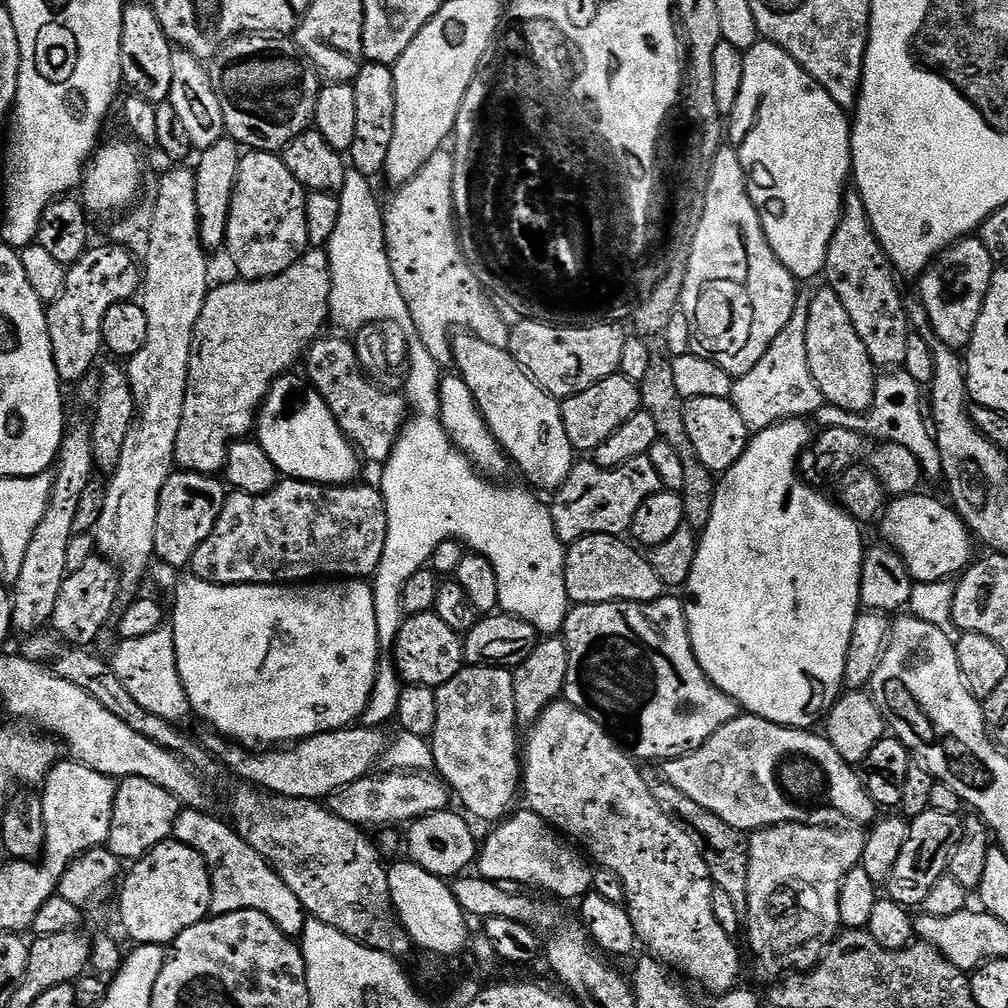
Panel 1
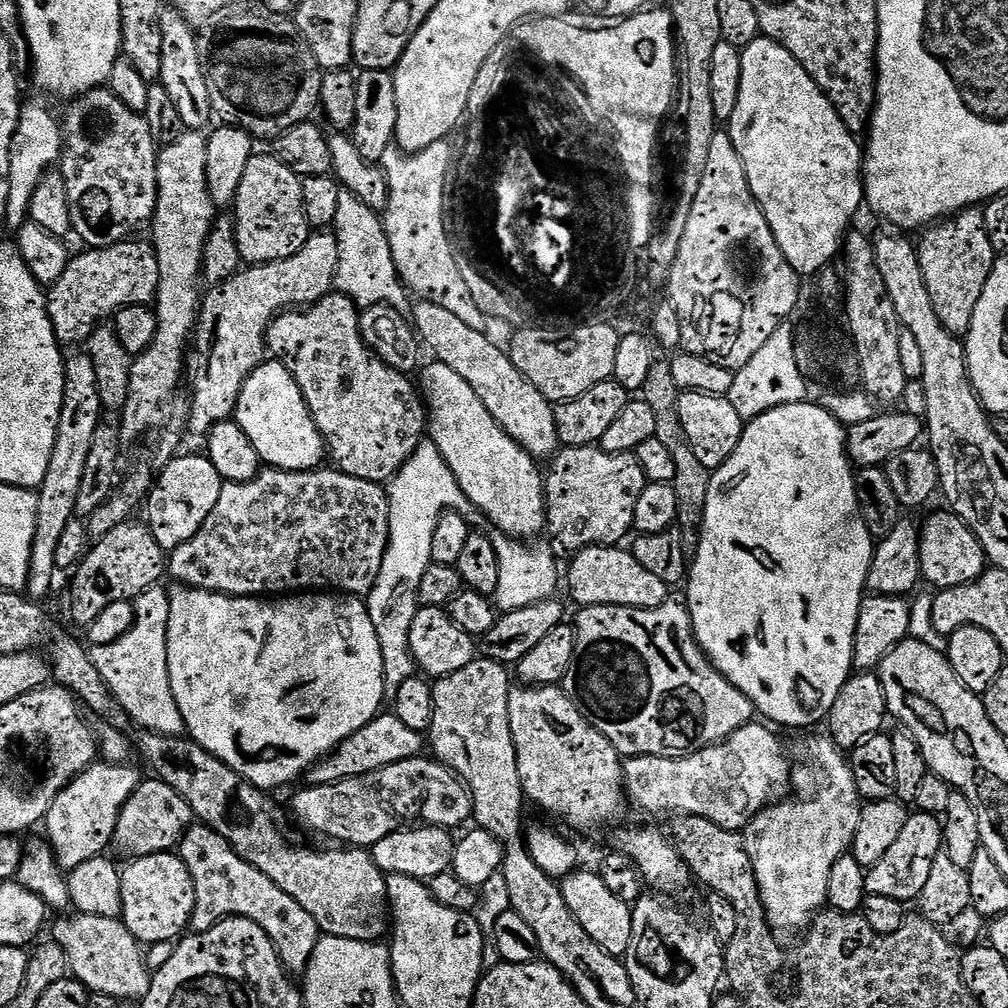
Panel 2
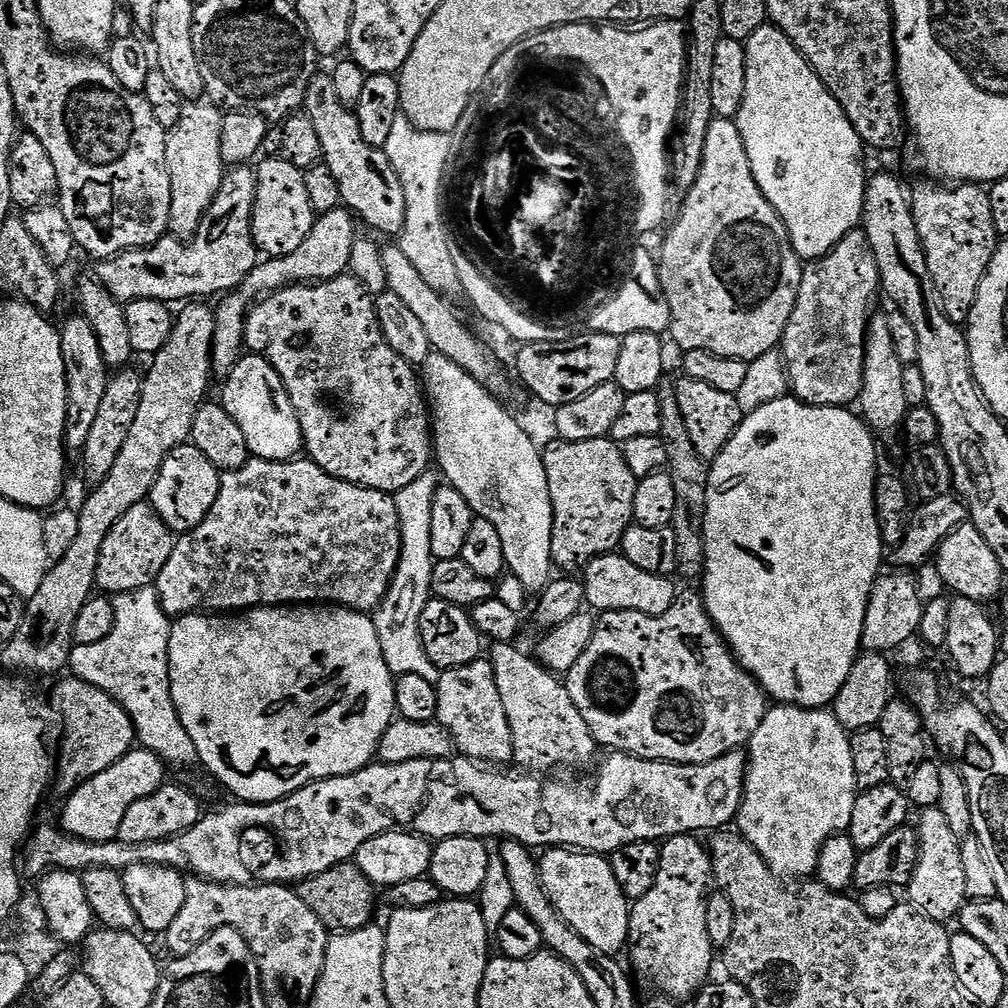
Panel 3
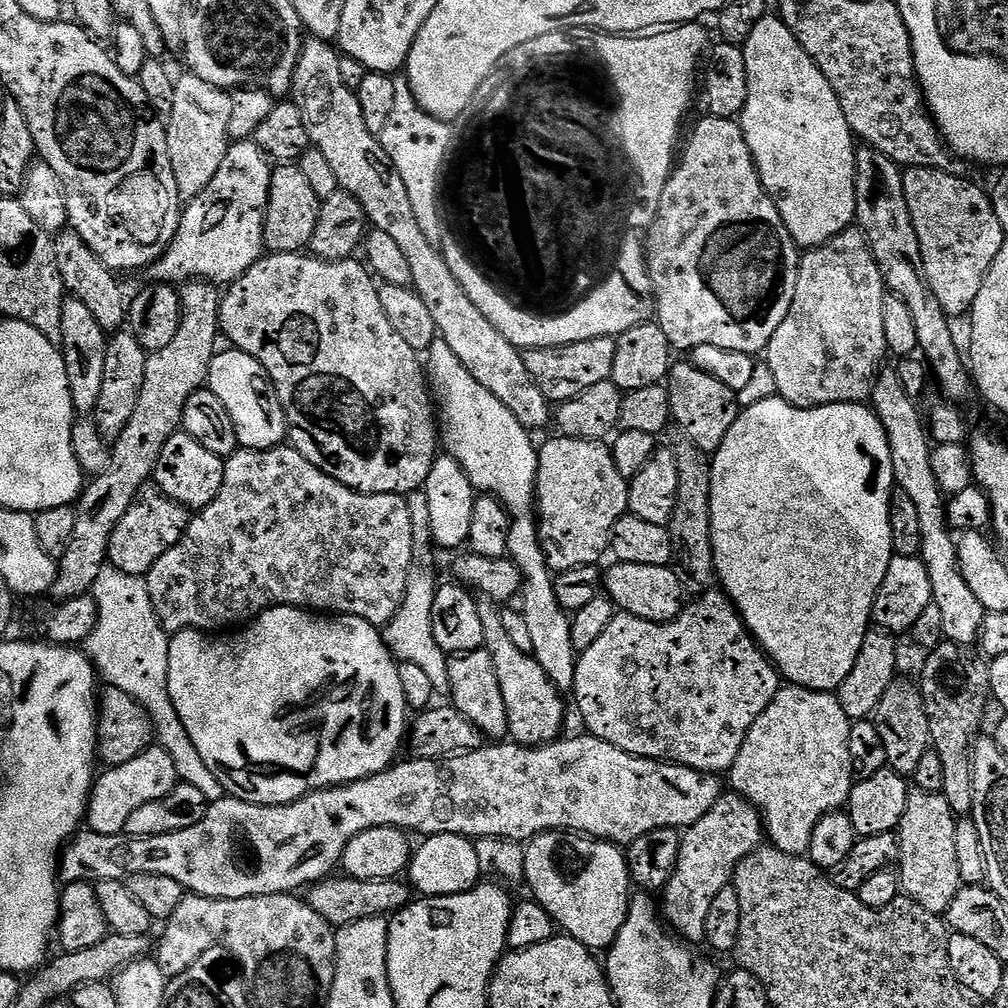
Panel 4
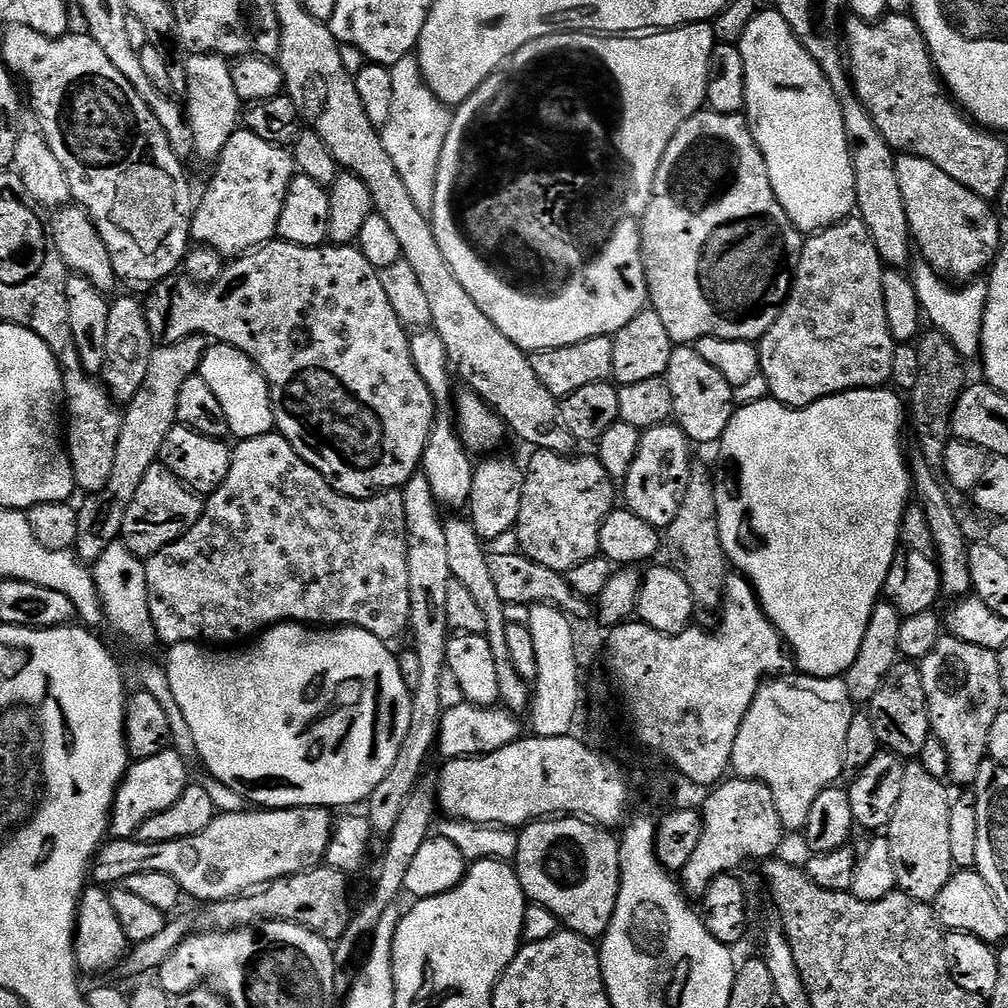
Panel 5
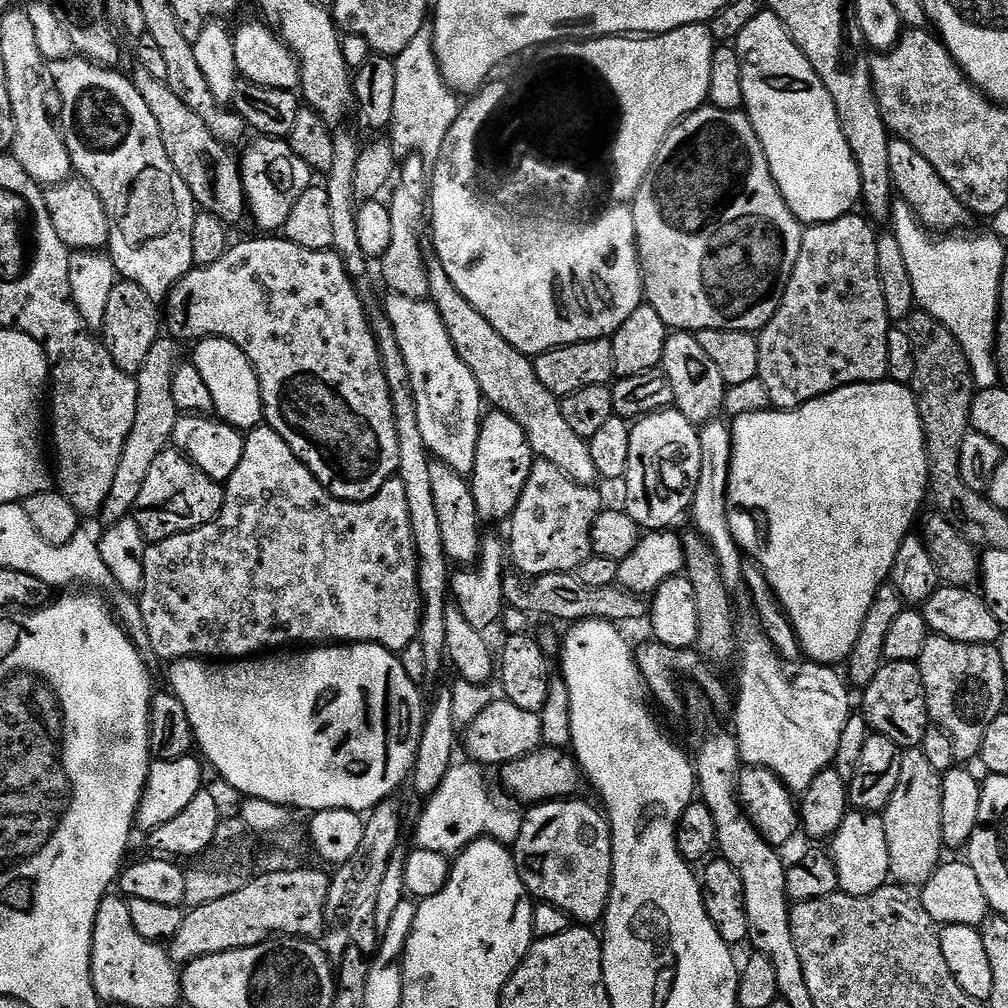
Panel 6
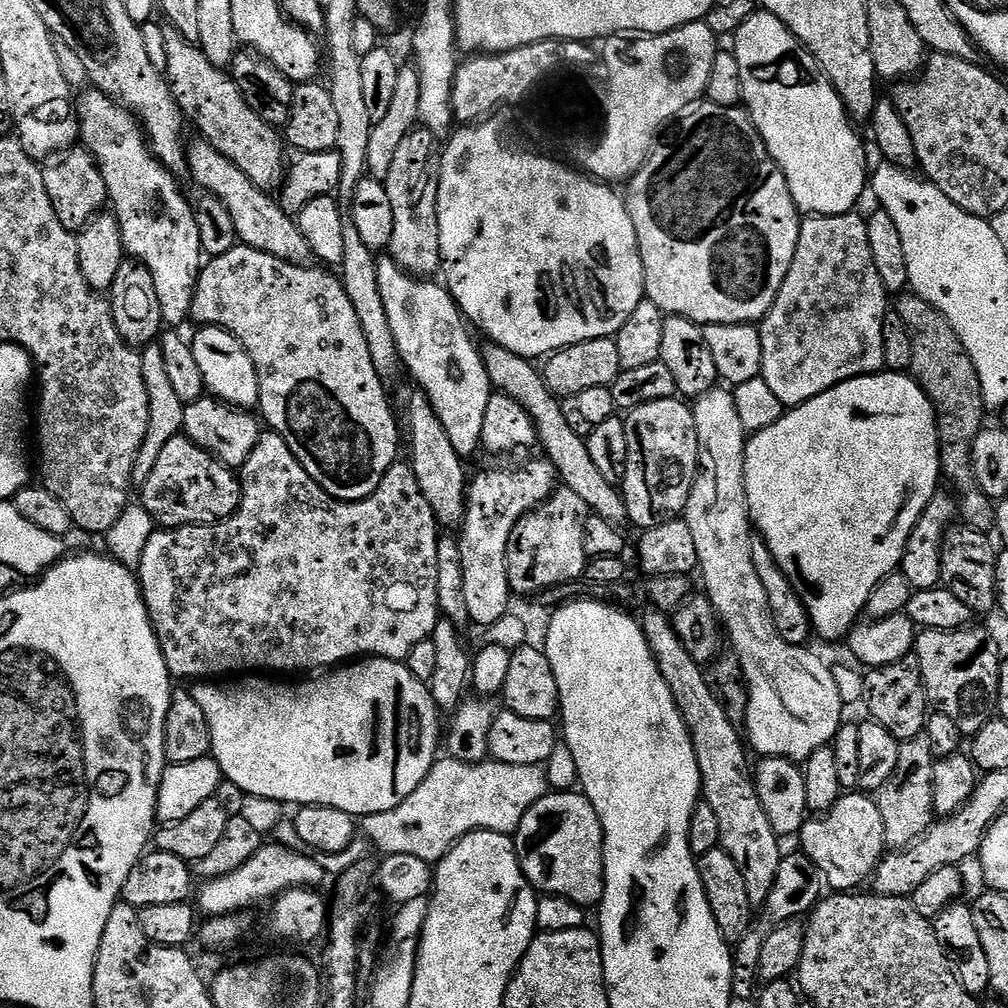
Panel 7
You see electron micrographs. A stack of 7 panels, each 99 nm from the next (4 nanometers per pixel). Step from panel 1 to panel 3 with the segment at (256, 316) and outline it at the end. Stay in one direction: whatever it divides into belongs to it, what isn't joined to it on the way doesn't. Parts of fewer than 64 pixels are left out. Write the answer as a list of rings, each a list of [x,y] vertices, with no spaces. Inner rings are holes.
[[[343,206],[329,212],[319,213],[306,242],[302,242],[302,246],[298,246],[298,250],[294,250],[294,254],[268,258],[257,263],[256,269],[240,283],[239,288],[234,292],[227,293],[219,301],[219,303],[221,302],[220,308],[215,309],[216,325],[212,343],[212,371],[217,377],[227,377],[245,351],[244,321],[249,308],[257,300],[267,296],[269,292],[286,288],[289,284],[333,280],[349,271],[350,254],[358,239],[356,226],[358,226],[357,218]]]

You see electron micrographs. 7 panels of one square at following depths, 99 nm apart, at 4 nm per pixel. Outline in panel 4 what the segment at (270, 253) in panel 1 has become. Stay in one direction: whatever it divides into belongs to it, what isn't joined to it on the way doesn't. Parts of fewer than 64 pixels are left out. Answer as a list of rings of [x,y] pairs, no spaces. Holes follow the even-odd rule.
[[[280,162],[272,169],[272,181],[268,191],[268,209],[264,219],[264,246],[269,253],[304,252],[311,245],[314,230],[318,226],[318,214],[322,201],[302,175],[299,163]]]

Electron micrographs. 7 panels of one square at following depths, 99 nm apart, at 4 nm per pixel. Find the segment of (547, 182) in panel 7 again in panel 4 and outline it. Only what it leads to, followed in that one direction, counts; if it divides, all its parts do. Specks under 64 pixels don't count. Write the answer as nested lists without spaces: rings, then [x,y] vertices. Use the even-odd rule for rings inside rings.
[[[636,234],[625,236],[621,246],[620,254],[615,258],[616,276],[611,276],[611,283],[604,285],[604,288],[596,292],[588,303],[581,304],[569,316],[559,320],[537,320],[532,316],[525,316],[525,311],[514,306],[486,280],[478,274],[470,262],[466,260],[460,243],[457,239],[445,239],[442,244],[444,261],[454,270],[454,278],[462,282],[462,290],[470,294],[470,302],[498,326],[498,330],[515,348],[527,350],[530,348],[549,348],[550,346],[562,346],[570,342],[586,342],[590,338],[602,338],[603,336],[617,337],[630,326],[638,326],[649,319],[654,308],[652,299],[652,283],[648,277],[648,265],[646,263],[646,248],[641,237]]]

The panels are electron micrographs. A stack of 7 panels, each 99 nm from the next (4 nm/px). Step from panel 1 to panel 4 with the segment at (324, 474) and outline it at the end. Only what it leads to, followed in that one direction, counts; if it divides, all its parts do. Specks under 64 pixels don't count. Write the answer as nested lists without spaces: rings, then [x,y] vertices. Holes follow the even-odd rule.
[[[231,346],[217,351],[210,362],[207,391],[218,394],[222,398],[222,406],[234,418],[234,430],[238,430],[240,448],[266,450],[278,448],[285,443],[288,434],[288,419],[282,410],[282,402],[278,402],[278,394],[268,371],[250,354]]]

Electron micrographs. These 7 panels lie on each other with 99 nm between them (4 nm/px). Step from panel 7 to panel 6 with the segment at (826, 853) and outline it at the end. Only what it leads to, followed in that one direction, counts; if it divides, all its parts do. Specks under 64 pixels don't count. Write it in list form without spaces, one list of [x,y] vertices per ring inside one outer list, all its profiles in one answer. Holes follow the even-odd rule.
[[[849,811],[842,826],[830,841],[830,855],[836,863],[839,891],[848,896],[869,896],[889,883],[890,846],[886,846],[883,815],[874,812]]]

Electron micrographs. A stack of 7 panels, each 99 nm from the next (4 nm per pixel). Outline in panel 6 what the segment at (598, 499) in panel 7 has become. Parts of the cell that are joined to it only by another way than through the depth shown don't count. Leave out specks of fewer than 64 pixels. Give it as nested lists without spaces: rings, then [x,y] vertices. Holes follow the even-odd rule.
[[[432,258],[428,260],[428,273],[430,274],[430,290],[428,291],[428,300],[442,314],[442,320],[450,338],[454,342],[454,348],[470,366],[470,372],[474,378],[478,378],[480,393],[483,394],[485,401],[495,411],[510,414],[522,430],[526,430],[528,441],[532,447],[533,453],[539,459],[546,462],[554,462],[566,478],[570,478],[579,484],[595,485],[598,477],[594,470],[594,458],[590,455],[590,446],[588,441],[583,440],[578,434],[574,434],[574,429],[562,418],[560,409],[560,400],[542,382],[538,382],[536,365],[524,353],[518,351],[450,282],[450,274],[440,263],[439,259]]]

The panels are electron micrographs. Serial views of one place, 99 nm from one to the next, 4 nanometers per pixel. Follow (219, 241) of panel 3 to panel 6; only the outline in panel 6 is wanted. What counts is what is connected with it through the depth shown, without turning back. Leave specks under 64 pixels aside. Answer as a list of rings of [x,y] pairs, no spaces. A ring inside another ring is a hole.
[[[256,138],[256,141],[239,157],[240,177],[244,183],[244,199],[250,209],[250,216],[256,219],[261,233],[276,234],[286,226],[298,198],[313,187],[312,168],[294,154],[294,150],[284,138]]]

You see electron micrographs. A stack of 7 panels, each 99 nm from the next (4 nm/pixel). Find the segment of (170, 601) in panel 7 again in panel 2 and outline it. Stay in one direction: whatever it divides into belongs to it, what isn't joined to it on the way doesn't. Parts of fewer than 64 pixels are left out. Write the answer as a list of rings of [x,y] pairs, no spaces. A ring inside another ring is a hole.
[[[321,466],[310,472],[281,472],[278,468],[265,467],[253,480],[242,482],[225,482],[222,494],[218,494],[218,502],[210,518],[182,546],[178,546],[170,553],[170,576],[177,584],[184,584],[187,588],[197,588],[207,592],[220,592],[223,596],[255,596],[257,598],[276,598],[281,594],[303,594],[313,590],[327,590],[332,594],[351,594],[357,598],[366,598],[374,590],[378,582],[378,574],[382,570],[382,558],[386,558],[388,549],[388,535],[390,534],[390,506],[388,493],[381,485],[348,476],[345,472],[333,470],[331,467]]]

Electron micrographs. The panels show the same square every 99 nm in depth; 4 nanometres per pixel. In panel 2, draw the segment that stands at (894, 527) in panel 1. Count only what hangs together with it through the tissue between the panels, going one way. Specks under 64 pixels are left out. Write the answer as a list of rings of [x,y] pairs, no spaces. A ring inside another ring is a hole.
[[[951,510],[936,512],[919,529],[921,577],[933,584],[933,589],[943,590],[974,582],[986,571],[984,547],[978,542],[974,530],[964,519]]]

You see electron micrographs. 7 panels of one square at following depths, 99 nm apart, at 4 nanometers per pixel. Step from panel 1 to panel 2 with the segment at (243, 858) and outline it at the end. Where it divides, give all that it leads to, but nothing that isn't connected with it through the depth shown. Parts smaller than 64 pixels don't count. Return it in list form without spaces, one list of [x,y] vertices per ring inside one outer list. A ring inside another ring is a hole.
[[[196,822],[191,828],[186,829],[184,837],[180,839],[178,845],[178,855],[184,859],[194,878],[196,901],[190,925],[193,933],[210,930],[219,920],[224,920],[227,916],[250,918],[254,922],[258,922],[258,926],[262,926],[262,930],[266,930],[270,942],[274,942],[280,960],[289,973],[303,974],[308,969],[308,963],[314,954],[314,946],[318,946],[322,933],[314,922],[314,918],[310,918],[310,914],[306,914],[306,910],[302,910],[302,906],[298,906],[298,902],[294,902],[294,898],[290,898],[290,894],[286,894],[286,890],[278,890],[278,886],[274,886],[274,882],[270,882],[270,878],[266,878],[266,874],[262,874],[262,870],[258,870],[253,864],[243,860],[233,850],[232,844],[207,824]]]

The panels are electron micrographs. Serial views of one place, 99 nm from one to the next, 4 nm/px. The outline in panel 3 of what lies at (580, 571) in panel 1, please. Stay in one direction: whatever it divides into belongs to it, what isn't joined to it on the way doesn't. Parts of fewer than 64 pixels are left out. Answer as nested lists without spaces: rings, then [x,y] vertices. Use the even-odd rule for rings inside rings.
[[[609,554],[594,558],[582,569],[586,590],[586,604],[589,609],[601,612],[641,612],[647,616],[661,616],[670,610],[678,595],[678,588],[666,576],[646,574],[638,570],[623,554]]]

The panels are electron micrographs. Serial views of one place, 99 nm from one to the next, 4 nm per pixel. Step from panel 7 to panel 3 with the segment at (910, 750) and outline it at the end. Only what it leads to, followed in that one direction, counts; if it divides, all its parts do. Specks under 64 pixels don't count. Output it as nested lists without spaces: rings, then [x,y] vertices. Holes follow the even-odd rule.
[[[937,806],[925,808],[919,813],[920,853],[916,869],[906,885],[907,899],[913,908],[926,914],[931,920],[955,921],[965,904],[969,903],[966,890],[966,866],[962,866],[961,837],[950,830],[946,814]]]

